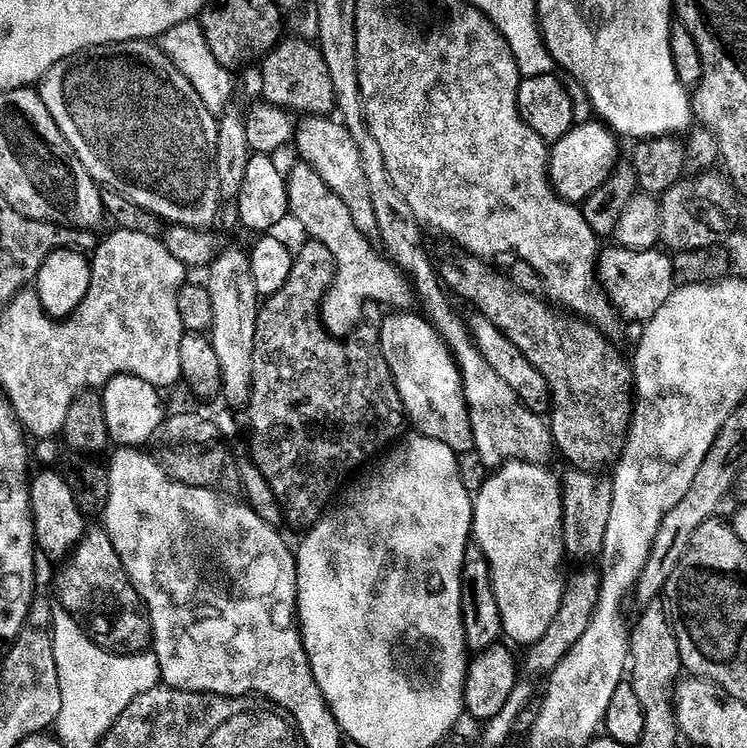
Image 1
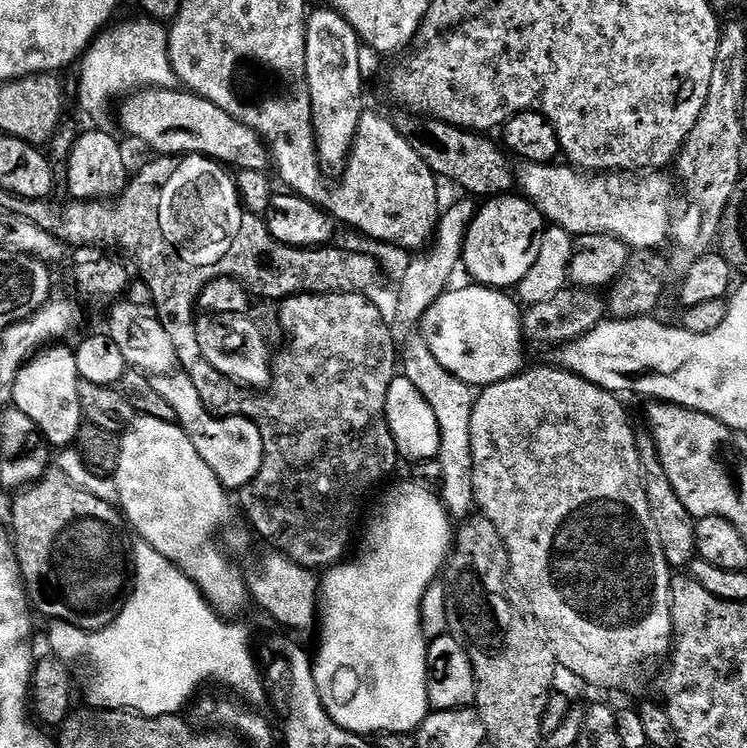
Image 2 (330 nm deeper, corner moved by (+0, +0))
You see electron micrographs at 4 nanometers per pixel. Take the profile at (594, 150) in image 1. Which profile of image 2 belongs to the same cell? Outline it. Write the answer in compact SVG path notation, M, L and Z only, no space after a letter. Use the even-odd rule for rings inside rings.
M520 194L497 196L485 204L488 205L476 217L471 217L462 262L475 283L486 288L512 290L526 278L534 262L538 262L546 219L535 204Z

